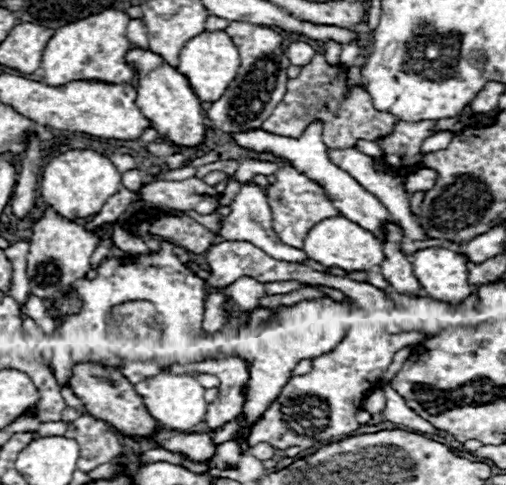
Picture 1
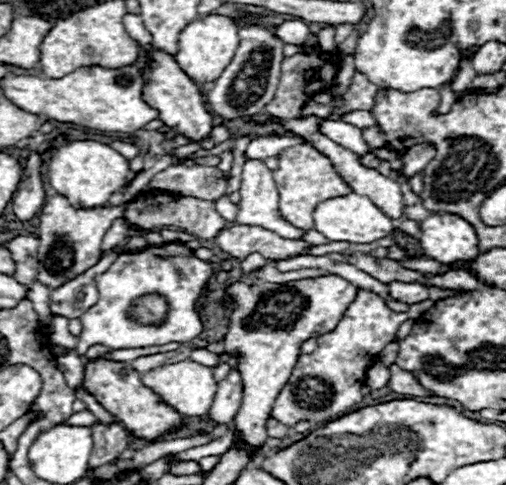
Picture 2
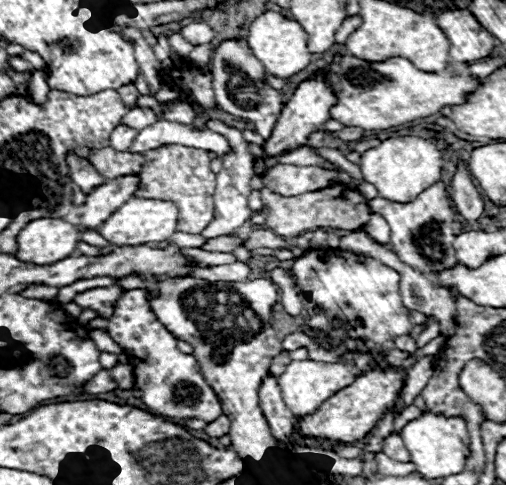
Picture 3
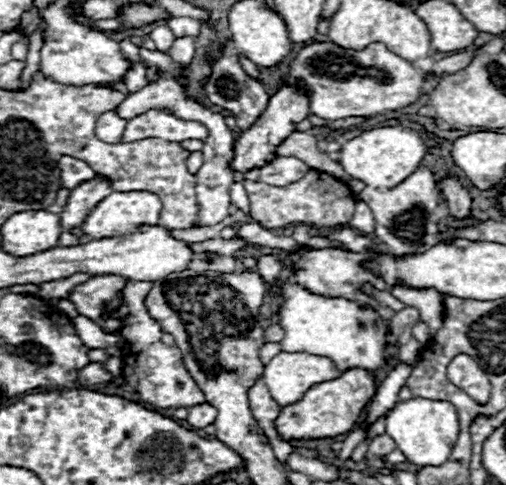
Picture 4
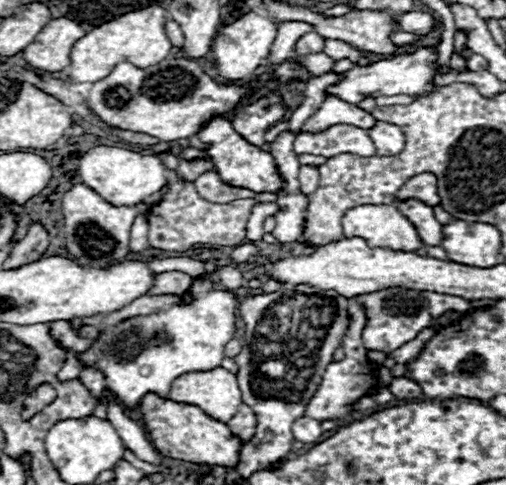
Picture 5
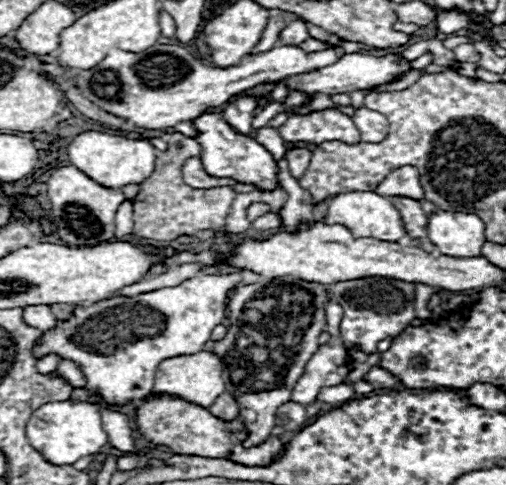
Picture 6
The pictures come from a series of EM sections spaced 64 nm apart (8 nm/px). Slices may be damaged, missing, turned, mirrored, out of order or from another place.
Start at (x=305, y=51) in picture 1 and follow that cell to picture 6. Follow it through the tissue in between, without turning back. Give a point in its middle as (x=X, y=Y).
(x=296, y=33)

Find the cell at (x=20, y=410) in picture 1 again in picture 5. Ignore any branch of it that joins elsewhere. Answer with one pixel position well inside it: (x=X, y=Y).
(x=37, y=402)

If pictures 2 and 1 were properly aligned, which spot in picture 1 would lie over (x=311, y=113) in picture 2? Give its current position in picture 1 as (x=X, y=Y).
(x=309, y=134)

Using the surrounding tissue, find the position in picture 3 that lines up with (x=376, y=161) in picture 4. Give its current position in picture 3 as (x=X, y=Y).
(x=393, y=169)

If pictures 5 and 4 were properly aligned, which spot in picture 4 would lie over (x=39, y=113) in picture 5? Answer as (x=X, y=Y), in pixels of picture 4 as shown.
(x=461, y=89)

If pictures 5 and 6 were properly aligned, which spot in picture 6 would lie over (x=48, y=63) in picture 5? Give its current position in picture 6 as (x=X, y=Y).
(x=37, y=49)

